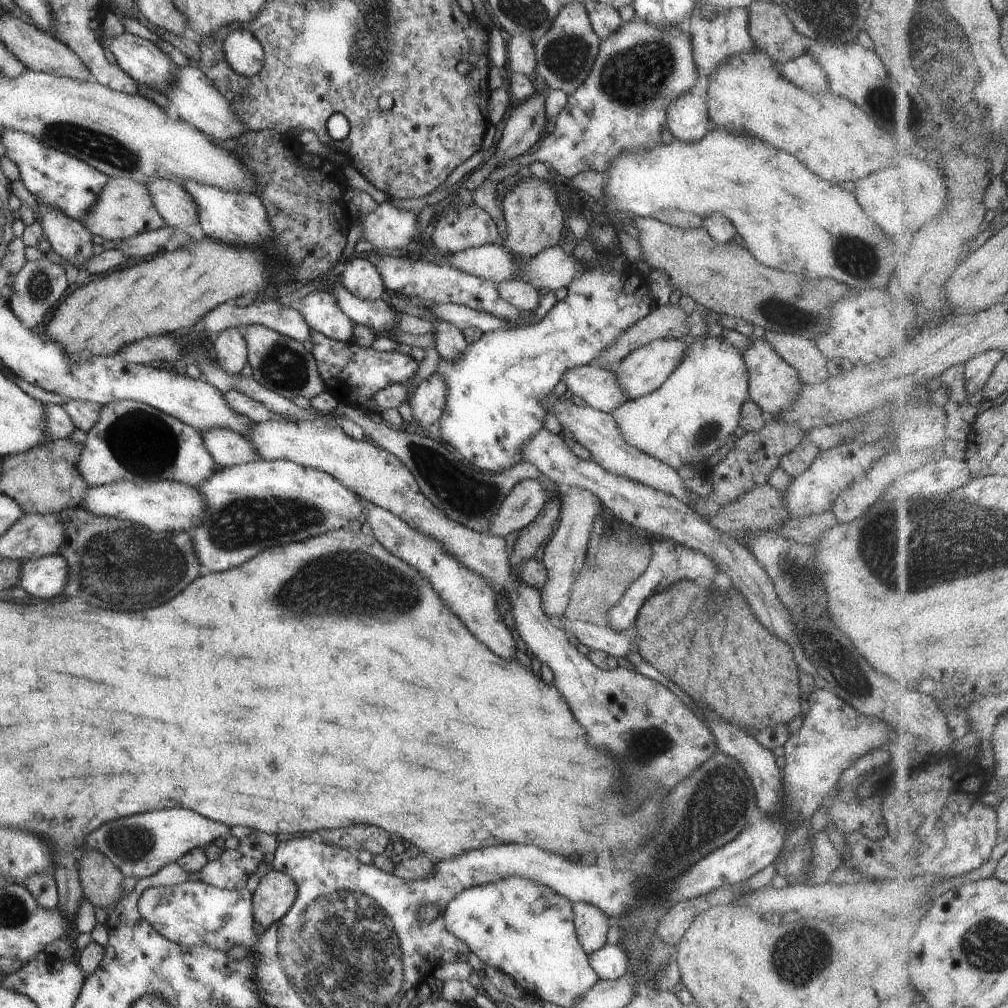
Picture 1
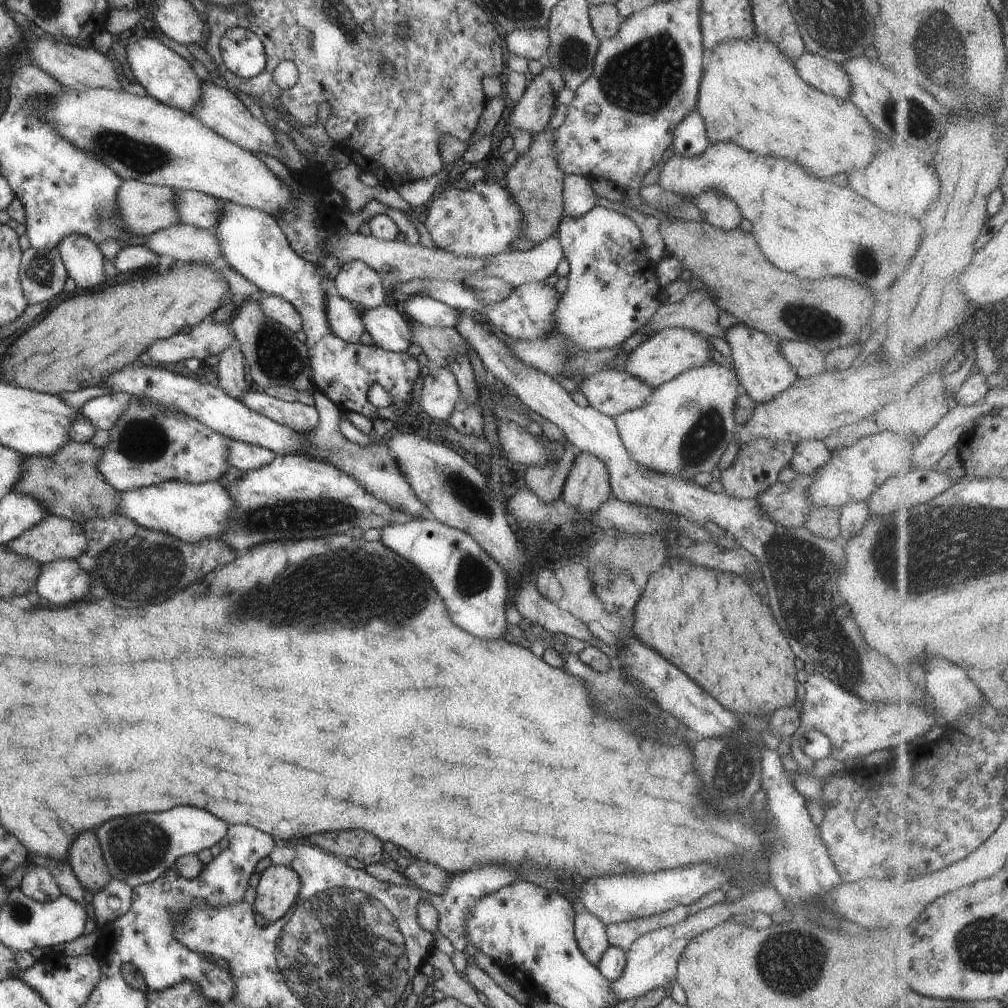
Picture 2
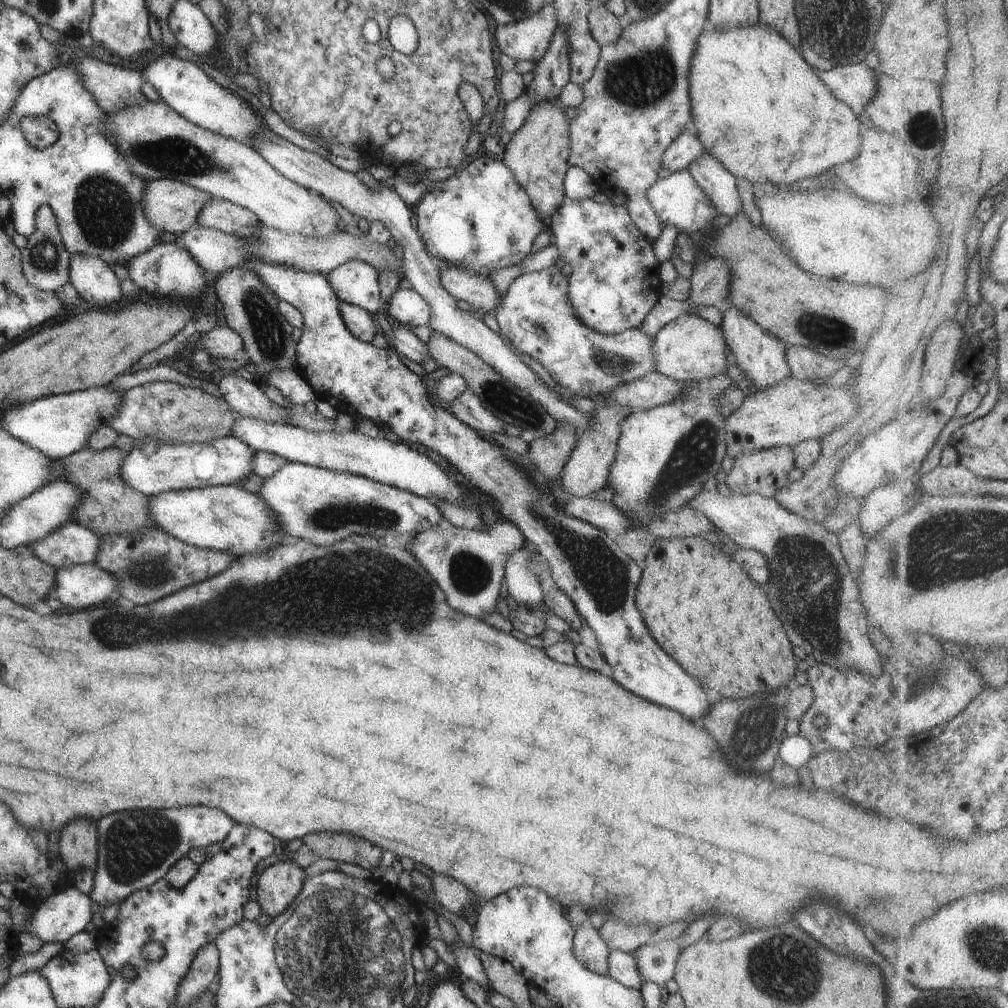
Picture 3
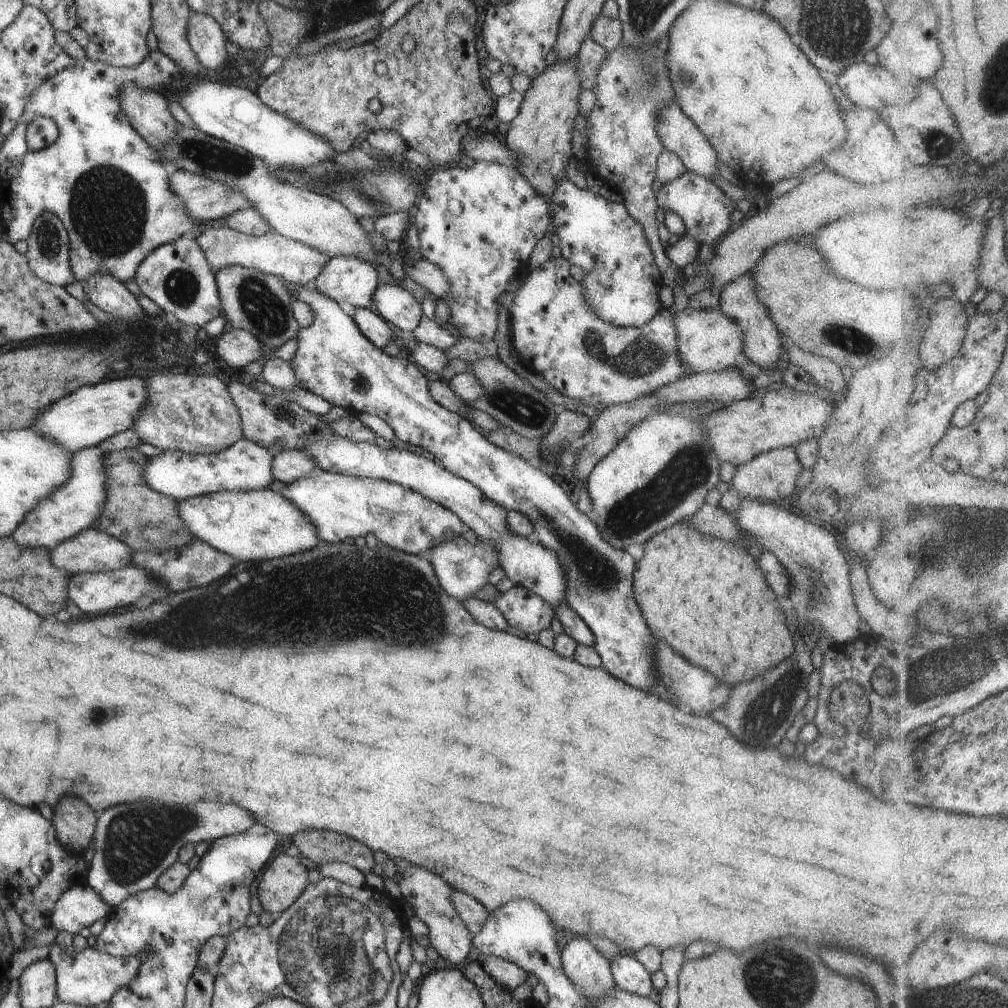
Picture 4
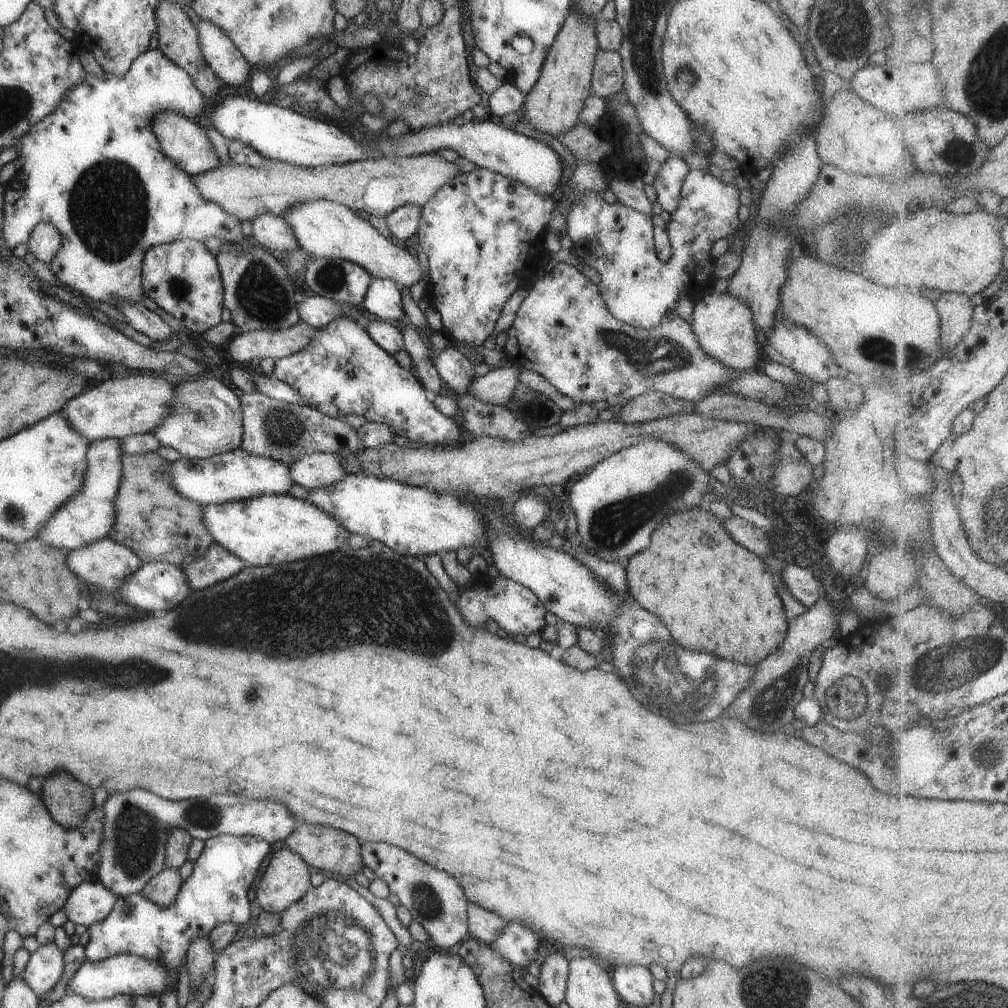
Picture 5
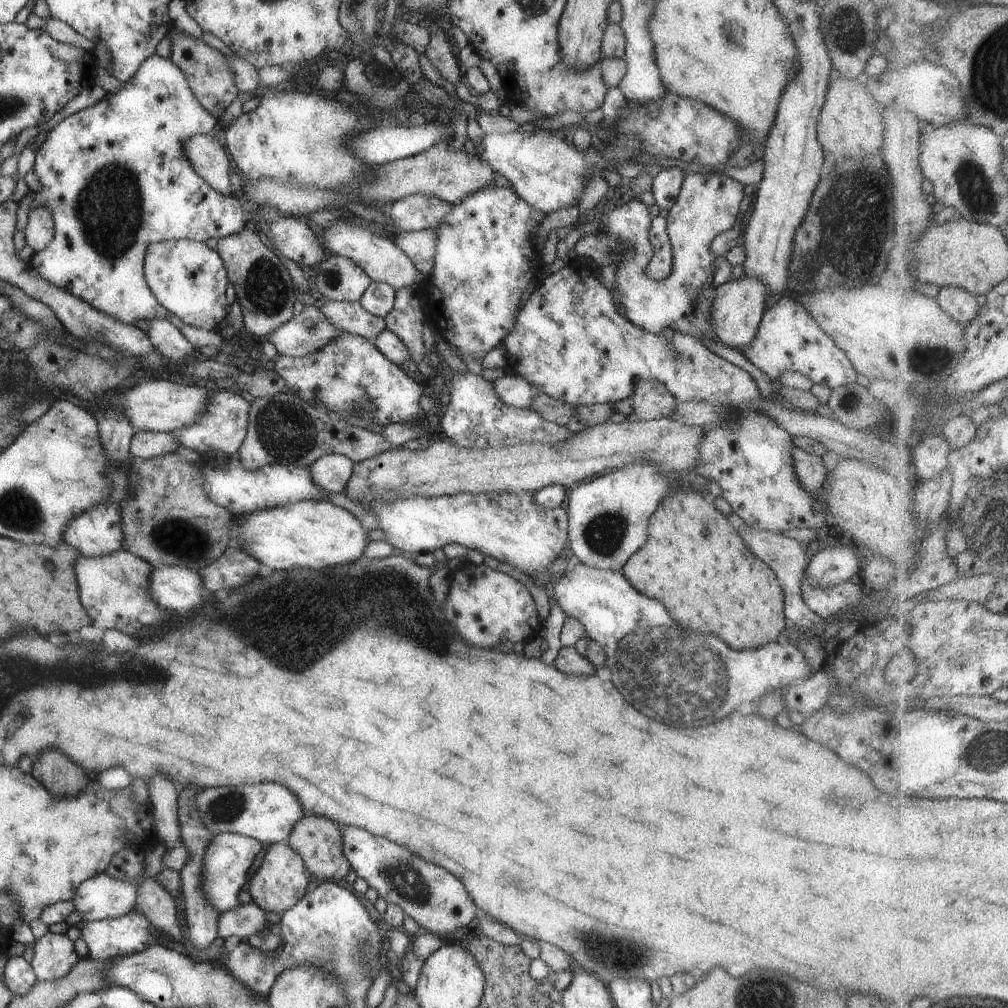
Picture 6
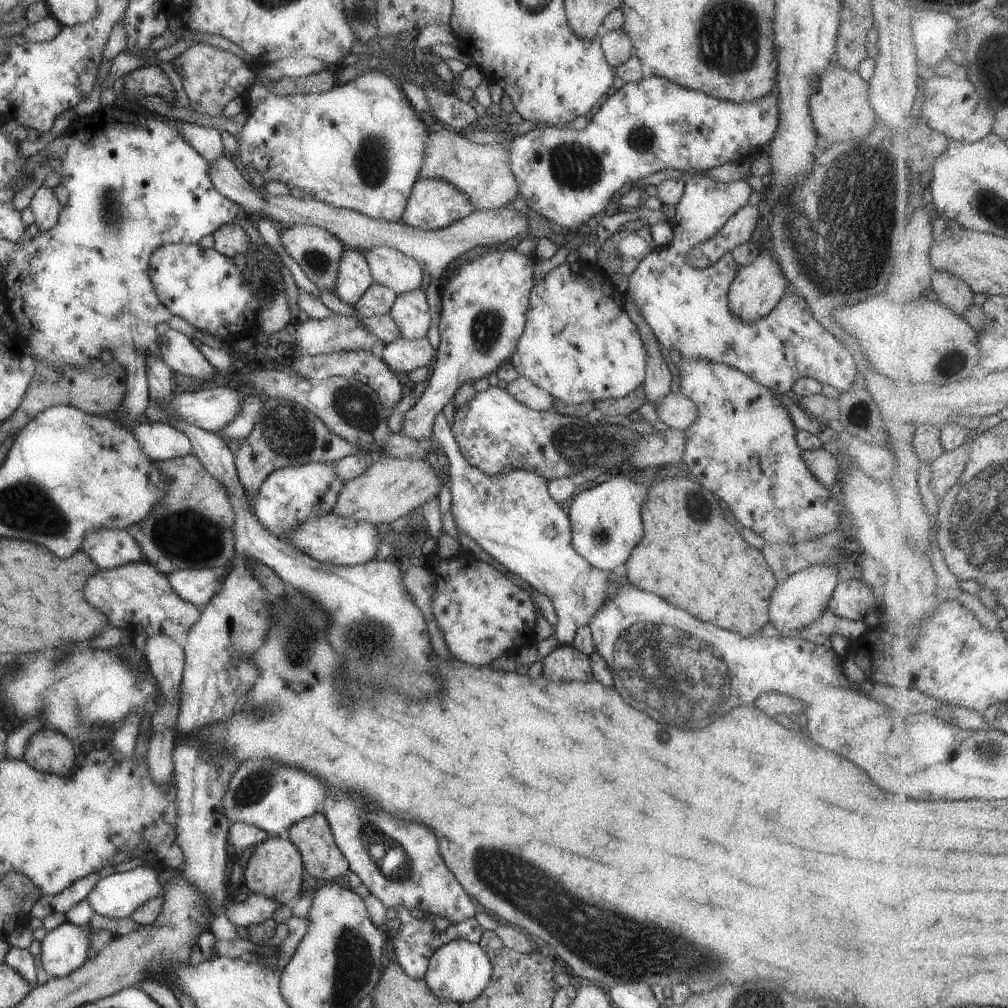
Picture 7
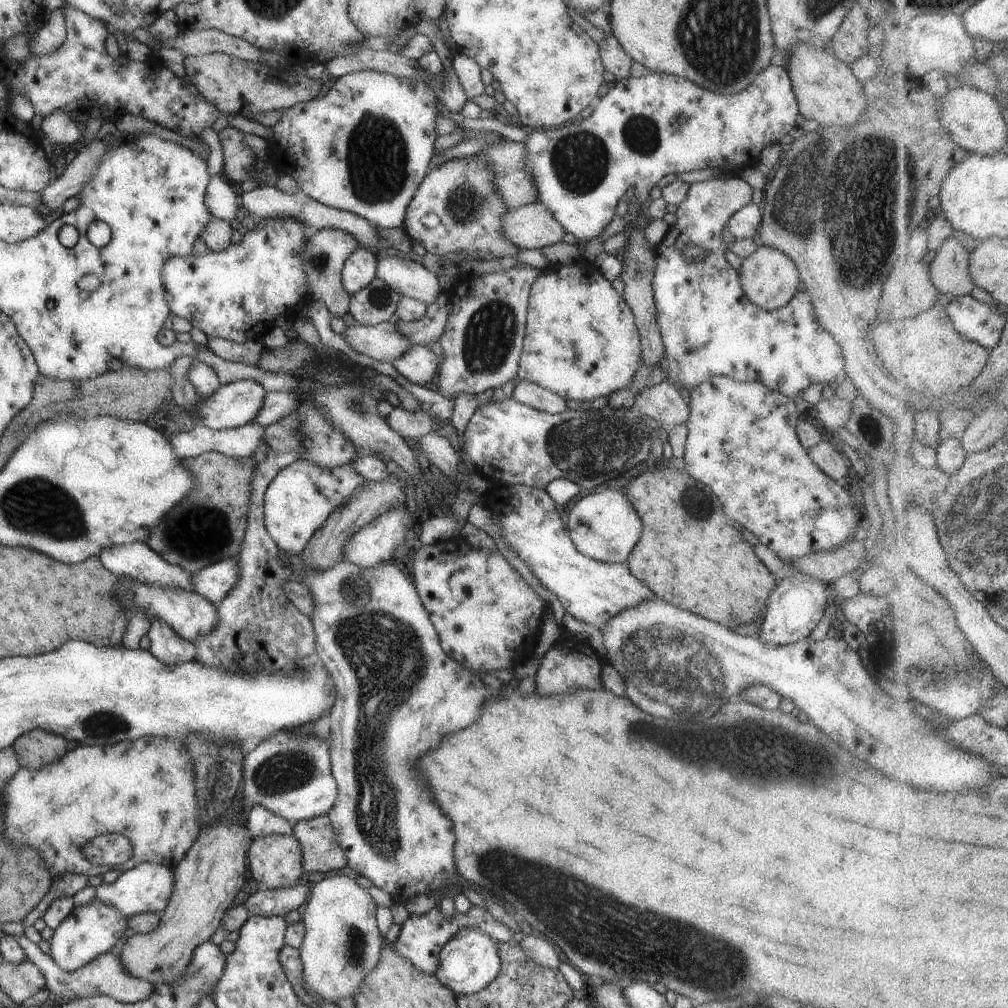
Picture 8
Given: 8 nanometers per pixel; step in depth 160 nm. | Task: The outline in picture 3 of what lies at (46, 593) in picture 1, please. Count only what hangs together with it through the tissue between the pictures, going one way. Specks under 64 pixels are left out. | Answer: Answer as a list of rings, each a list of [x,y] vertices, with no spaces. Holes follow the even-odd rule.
[[[93,563],[62,566],[55,570],[47,596],[59,600],[61,604],[89,608],[117,594],[118,580]]]

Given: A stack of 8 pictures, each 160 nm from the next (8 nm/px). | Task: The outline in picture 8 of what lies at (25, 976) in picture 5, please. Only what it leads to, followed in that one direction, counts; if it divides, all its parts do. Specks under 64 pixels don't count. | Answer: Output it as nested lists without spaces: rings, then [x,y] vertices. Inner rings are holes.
[[[95,898],[88,904],[76,906],[63,918],[61,924],[53,929],[48,955],[61,970],[71,972],[87,964],[98,954],[106,953],[115,943],[120,943],[123,932],[128,927],[122,912]]]

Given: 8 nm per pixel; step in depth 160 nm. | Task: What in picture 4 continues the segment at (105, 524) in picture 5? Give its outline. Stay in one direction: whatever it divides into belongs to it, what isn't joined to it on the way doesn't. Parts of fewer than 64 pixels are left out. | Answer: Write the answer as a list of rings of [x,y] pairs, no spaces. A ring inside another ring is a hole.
[[[99,445],[80,448],[70,460],[68,479],[59,485],[48,497],[40,500],[10,534],[19,546],[52,549],[56,544],[92,527],[102,512],[105,500],[106,474],[104,471],[104,450]]]

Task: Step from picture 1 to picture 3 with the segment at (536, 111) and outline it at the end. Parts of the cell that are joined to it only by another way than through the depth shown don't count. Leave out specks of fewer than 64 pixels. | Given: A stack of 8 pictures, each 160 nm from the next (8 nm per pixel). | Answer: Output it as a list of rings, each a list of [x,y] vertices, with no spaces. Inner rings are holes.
[[[556,27],[547,50],[535,64],[532,81],[525,87],[525,94],[533,104],[557,98],[565,83],[570,81],[568,52],[567,33],[561,27]]]

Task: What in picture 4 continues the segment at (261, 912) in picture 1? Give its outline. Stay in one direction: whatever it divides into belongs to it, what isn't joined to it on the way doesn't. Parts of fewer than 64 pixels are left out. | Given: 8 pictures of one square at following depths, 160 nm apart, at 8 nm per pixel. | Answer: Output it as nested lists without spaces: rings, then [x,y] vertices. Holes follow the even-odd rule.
[[[294,852],[278,853],[265,868],[257,886],[263,911],[283,912],[307,886],[307,869]]]

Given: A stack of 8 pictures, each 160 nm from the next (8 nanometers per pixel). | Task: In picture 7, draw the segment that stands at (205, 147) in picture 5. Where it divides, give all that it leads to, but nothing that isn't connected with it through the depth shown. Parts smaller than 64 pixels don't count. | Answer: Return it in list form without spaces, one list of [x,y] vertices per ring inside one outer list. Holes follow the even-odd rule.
[[[223,155],[219,156],[215,162],[208,164],[208,175],[215,190],[227,200],[241,206],[249,216],[267,218],[281,228],[313,225],[336,236],[344,246],[356,248],[360,252],[368,251],[371,247],[389,247],[398,250],[411,257],[423,272],[426,270],[430,278],[440,278],[442,269],[450,261],[475,246],[497,246],[507,240],[519,238],[523,233],[527,234],[528,218],[517,209],[510,209],[509,206],[491,210],[475,209],[471,214],[449,226],[434,231],[424,231],[405,224],[372,219],[351,209],[335,208],[315,199],[294,198],[289,193],[276,196],[267,194],[263,197],[259,189],[255,189],[243,180],[233,162]]]

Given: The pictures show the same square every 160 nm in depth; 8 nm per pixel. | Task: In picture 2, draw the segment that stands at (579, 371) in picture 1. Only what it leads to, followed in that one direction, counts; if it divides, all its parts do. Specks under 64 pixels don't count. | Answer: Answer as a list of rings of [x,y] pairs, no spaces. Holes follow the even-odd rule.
[[[603,369],[577,381],[577,386],[589,407],[612,417],[643,406],[653,392],[648,384],[619,369]]]

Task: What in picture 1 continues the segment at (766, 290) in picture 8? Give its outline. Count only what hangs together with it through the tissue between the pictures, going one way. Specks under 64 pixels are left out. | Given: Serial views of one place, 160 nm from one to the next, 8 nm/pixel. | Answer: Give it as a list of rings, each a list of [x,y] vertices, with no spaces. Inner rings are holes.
[[[655,339],[648,344],[633,350],[625,356],[613,370],[615,384],[619,384],[625,400],[633,400],[656,390],[679,365],[687,346],[678,339]]]

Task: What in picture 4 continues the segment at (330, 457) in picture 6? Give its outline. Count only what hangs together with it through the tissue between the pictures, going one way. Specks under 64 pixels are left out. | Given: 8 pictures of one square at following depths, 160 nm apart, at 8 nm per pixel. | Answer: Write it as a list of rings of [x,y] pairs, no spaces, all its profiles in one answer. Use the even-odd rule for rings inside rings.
[[[291,449],[273,456],[271,474],[275,480],[288,484],[299,477],[313,473],[315,467],[317,467],[315,461],[312,462],[312,458],[307,453],[303,450]]]

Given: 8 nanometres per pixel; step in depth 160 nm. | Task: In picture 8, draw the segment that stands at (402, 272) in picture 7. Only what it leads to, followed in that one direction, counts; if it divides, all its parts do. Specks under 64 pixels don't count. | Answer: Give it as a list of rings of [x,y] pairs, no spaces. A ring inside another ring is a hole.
[[[378,254],[375,276],[400,297],[431,305],[441,292],[435,274],[406,257]]]

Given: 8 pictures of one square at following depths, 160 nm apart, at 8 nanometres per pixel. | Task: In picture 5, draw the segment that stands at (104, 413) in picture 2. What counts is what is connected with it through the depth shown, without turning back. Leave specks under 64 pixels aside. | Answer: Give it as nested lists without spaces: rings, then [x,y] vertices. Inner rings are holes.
[[[206,374],[205,378],[175,385],[174,393],[169,414],[151,431],[161,446],[174,448],[181,457],[188,459],[206,459],[239,446],[242,439],[241,403],[227,386]]]

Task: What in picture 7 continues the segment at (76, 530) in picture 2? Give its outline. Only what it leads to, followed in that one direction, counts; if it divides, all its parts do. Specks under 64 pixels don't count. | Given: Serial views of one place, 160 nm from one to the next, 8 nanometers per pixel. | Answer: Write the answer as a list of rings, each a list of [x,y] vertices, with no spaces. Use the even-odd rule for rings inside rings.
[[[143,561],[125,563],[111,570],[99,569],[87,578],[83,596],[88,605],[103,613],[107,624],[130,634],[131,641],[138,634],[145,637],[164,634],[168,637],[185,634],[199,618],[201,609],[180,599],[169,586],[165,574]]]

